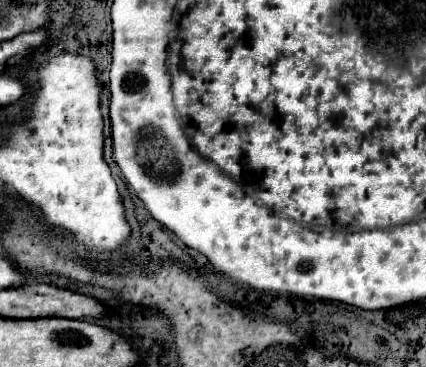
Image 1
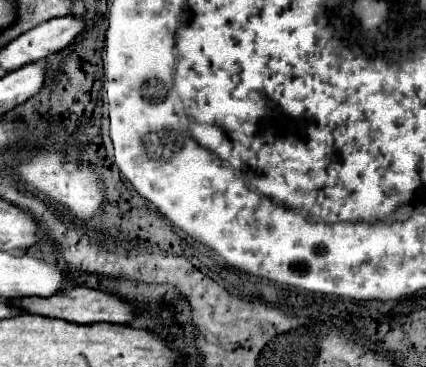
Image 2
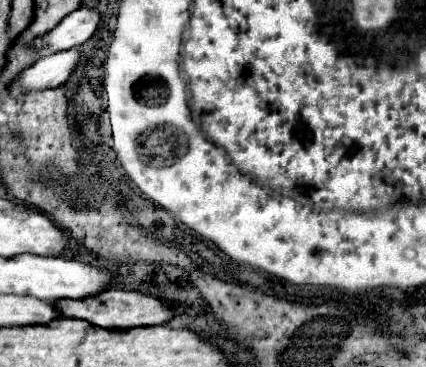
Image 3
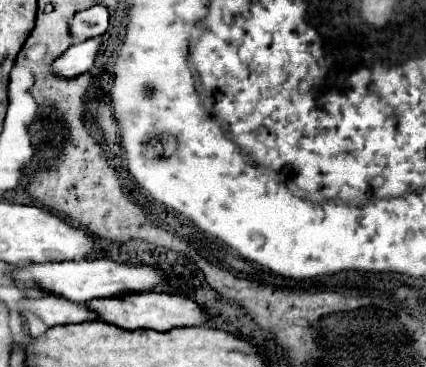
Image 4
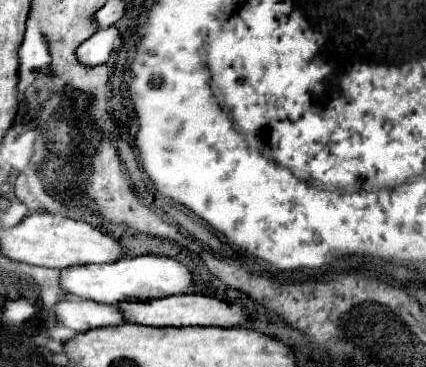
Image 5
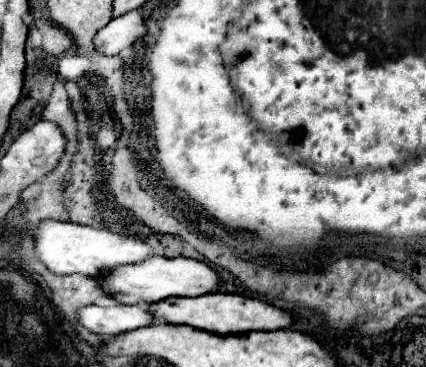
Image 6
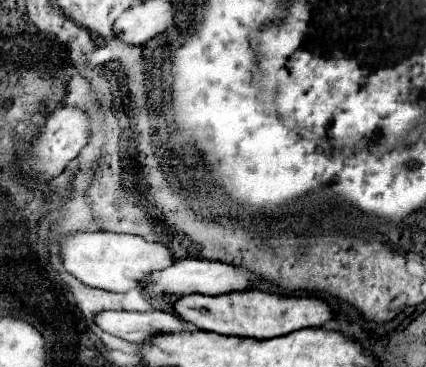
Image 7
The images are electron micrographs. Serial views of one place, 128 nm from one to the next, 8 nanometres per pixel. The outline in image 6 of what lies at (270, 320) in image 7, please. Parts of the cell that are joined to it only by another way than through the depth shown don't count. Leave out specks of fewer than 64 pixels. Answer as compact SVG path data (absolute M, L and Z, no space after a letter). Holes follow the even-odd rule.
M202 294L194 298L168 298L156 304L150 304L148 310L156 320L164 320L168 324L188 324L198 330L206 330L212 334L246 334L252 330L282 330L292 324L292 316L284 310L278 310L266 302L238 296L238 294Z

